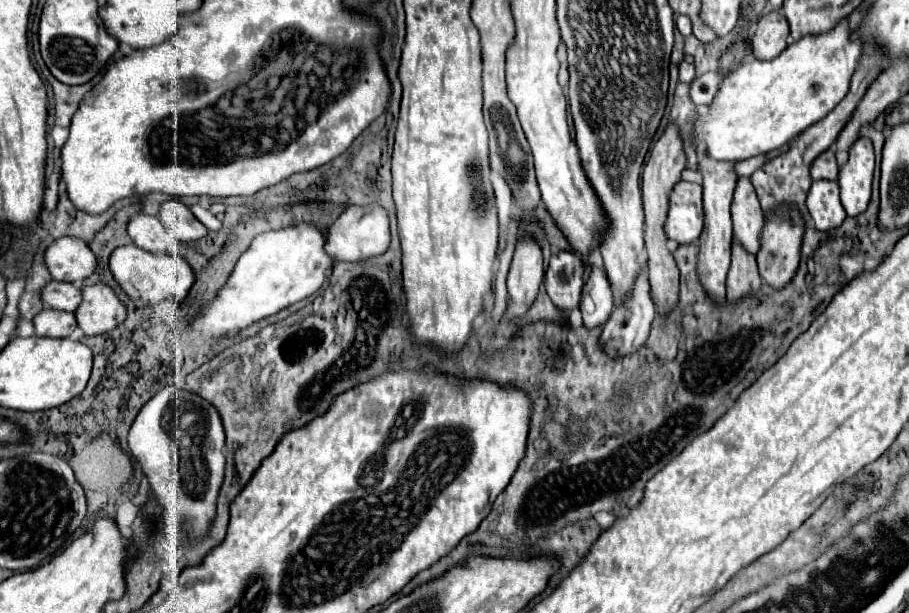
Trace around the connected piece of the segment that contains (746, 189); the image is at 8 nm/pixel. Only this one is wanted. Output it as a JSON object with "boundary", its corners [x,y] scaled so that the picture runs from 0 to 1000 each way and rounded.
{"boundary":[[[823,289],[812,292],[805,328],[807,390],[827,416],[836,406],[836,380],[840,374],[840,347],[836,341],[832,312]]]}

